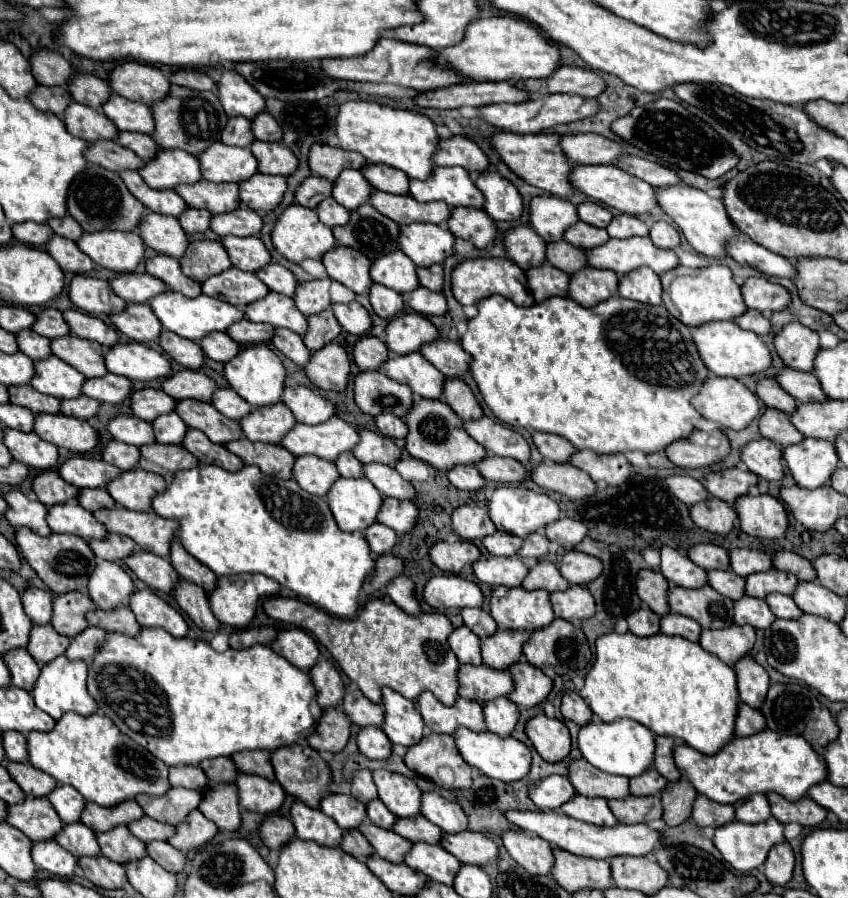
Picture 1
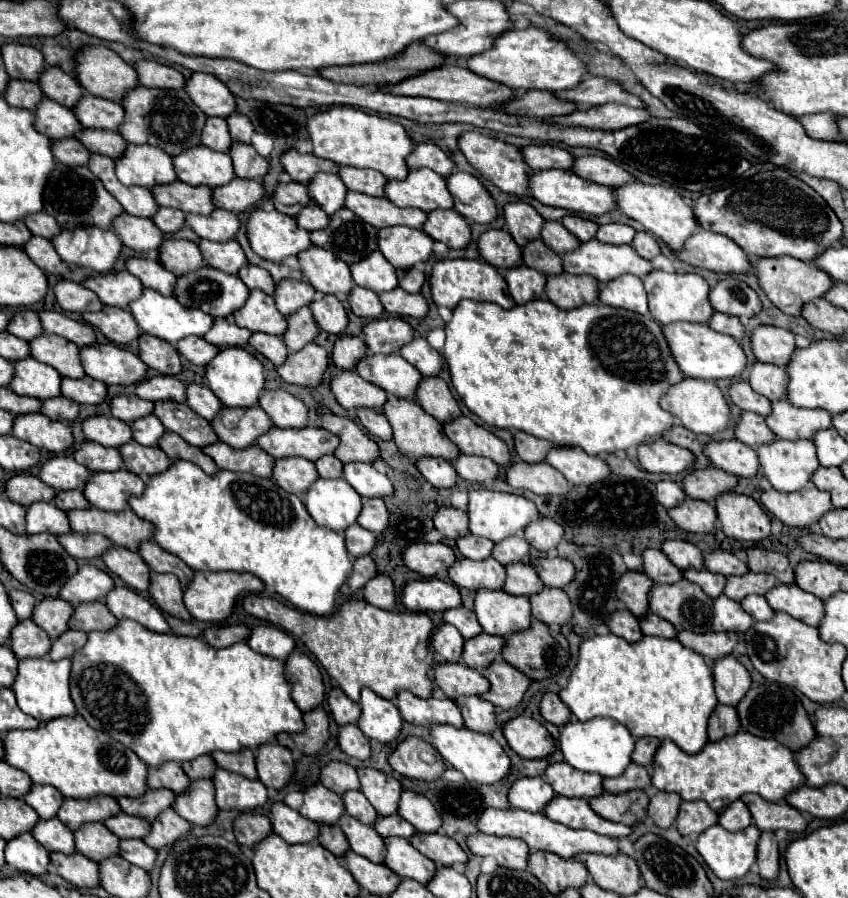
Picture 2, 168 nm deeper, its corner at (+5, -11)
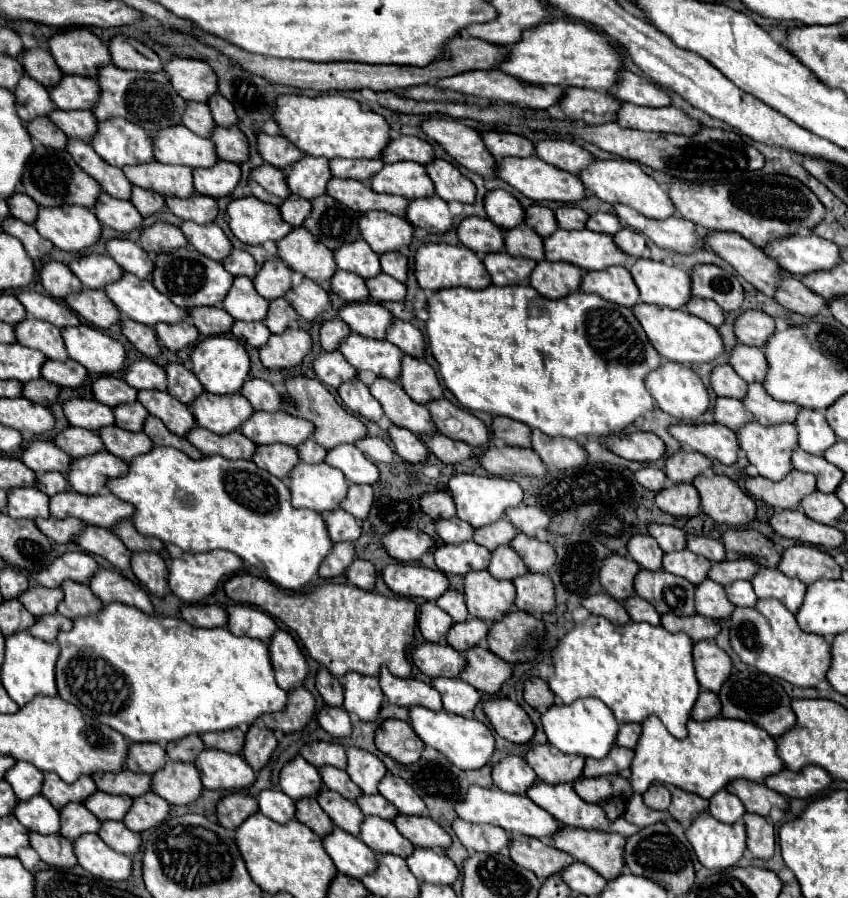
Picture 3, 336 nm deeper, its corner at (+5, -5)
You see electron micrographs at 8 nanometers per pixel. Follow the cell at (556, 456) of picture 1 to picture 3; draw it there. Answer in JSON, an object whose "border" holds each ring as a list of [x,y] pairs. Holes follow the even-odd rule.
{"border":[[[496,416],[494,424],[492,424],[492,432],[494,438],[504,440],[508,446],[516,446],[516,448],[532,448],[532,430],[528,426],[524,426],[522,422],[516,422],[512,418],[504,418],[504,416]]]}

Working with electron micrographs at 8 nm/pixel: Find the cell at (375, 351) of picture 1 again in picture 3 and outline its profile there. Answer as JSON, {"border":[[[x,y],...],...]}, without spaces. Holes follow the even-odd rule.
{"border":[[[342,320],[324,322],[322,328],[320,328],[320,342],[322,342],[322,348],[324,348],[326,352],[338,350],[340,342],[342,342],[350,332],[352,332],[352,330],[350,330],[348,324],[344,324]]]}

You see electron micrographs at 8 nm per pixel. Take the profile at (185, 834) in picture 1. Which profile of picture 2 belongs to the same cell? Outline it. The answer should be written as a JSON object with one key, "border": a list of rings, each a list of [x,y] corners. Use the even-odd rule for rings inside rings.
{"border":[[[166,808],[164,812],[160,812],[160,816],[156,816],[150,822],[150,832],[142,840],[150,848],[158,850],[158,848],[164,848],[164,846],[176,842],[180,836],[186,836],[188,832],[190,832],[190,822],[186,822],[182,816],[178,816],[172,808]]]}

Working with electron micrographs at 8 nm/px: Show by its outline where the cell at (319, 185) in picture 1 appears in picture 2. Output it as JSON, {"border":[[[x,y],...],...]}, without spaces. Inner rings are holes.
{"border":[[[290,182],[290,184],[278,184],[274,194],[272,194],[272,202],[274,208],[282,214],[288,216],[296,216],[296,212],[300,212],[300,208],[310,204],[310,196],[304,184],[298,182]]]}

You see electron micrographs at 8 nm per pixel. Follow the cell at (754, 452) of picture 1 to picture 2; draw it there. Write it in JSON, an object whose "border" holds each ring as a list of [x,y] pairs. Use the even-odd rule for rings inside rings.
{"border":[[[712,440],[704,446],[704,454],[710,458],[712,466],[722,468],[734,476],[752,478],[760,470],[756,460],[756,450],[740,444],[740,440]]]}

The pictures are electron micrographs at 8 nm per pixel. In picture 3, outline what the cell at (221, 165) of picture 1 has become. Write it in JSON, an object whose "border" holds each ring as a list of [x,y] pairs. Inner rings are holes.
{"border":[[[172,126],[150,134],[154,140],[156,160],[170,166],[210,168],[218,162],[212,140],[192,134],[186,126]]]}

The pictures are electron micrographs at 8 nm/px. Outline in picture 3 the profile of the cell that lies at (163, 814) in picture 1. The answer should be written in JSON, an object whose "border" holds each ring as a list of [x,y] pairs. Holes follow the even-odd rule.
{"border":[[[130,770],[118,772],[118,774],[96,772],[92,778],[94,778],[96,786],[108,794],[118,794],[118,796],[126,794],[130,798],[138,798],[138,796],[152,792],[152,776],[150,774],[134,774]]]}

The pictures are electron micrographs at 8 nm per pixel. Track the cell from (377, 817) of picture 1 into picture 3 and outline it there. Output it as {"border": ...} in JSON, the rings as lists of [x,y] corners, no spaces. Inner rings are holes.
{"border":[[[326,766],[326,768],[320,770],[320,776],[322,776],[326,788],[342,794],[348,800],[358,800],[358,796],[362,796],[362,790],[350,780],[350,776],[344,770]]]}

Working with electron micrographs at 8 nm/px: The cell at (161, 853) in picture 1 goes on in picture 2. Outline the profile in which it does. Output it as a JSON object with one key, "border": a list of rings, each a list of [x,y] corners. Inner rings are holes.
{"border":[[[128,838],[128,840],[120,840],[120,856],[124,860],[128,860],[134,866],[140,866],[144,870],[152,870],[154,862],[156,862],[156,852],[152,848],[148,848],[142,840],[138,838]]]}

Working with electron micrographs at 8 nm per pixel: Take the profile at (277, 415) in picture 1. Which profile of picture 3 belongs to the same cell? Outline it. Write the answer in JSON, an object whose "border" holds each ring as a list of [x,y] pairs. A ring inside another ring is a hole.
{"border":[[[204,392],[190,404],[190,410],[196,414],[198,426],[222,436],[232,430],[240,430],[240,426],[254,414],[252,404],[242,394],[216,396]]]}

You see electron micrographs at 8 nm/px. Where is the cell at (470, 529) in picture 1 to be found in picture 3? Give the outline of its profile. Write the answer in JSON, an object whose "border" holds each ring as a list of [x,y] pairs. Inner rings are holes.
{"border":[[[432,492],[424,494],[420,500],[422,510],[432,518],[454,518],[456,516],[456,506],[452,502],[452,496],[448,492]]]}

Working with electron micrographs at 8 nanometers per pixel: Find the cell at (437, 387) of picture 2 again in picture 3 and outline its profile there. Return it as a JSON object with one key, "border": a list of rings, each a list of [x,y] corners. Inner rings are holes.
{"border":[[[412,356],[402,358],[400,384],[406,394],[418,404],[428,404],[432,400],[444,398],[444,390],[438,382],[434,368],[428,362],[422,362]]]}

